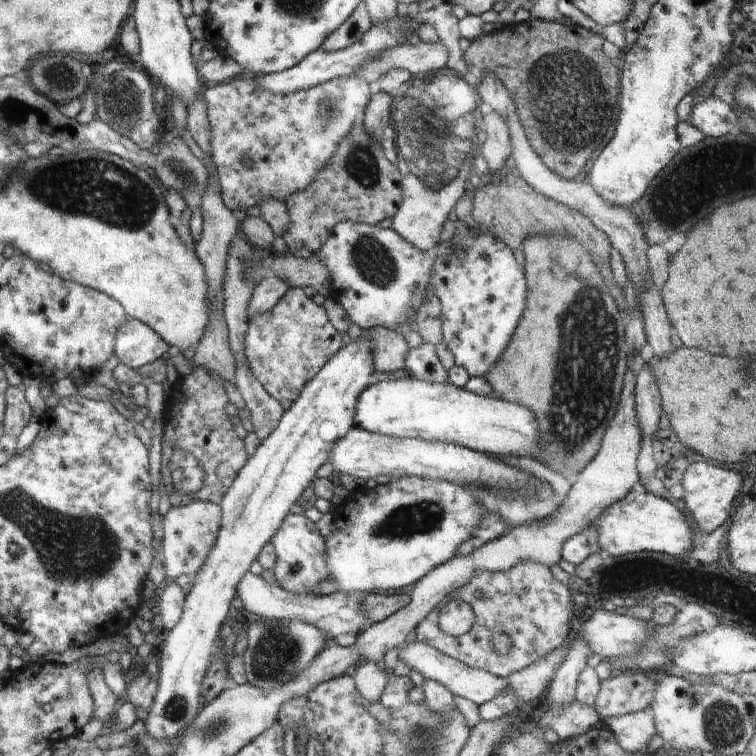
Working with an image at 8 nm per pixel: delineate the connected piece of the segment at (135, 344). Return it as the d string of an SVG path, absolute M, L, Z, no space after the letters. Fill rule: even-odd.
M128 317L117 330L114 356L119 363L137 371L142 366L158 361L170 349L169 344L152 327Z

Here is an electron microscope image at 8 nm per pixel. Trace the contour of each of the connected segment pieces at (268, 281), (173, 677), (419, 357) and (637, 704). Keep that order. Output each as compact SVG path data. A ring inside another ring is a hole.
M275 275L264 278L255 288L247 309L247 321L249 317L262 315L271 310L280 298L284 297L288 286Z
M362 336L362 340L358 342L350 342L342 348L342 351L339 351L334 358L330 359L330 362L305 386L304 392L301 394L293 404L288 408L288 410L283 412L283 416L279 419L278 425L274 428L274 431L261 442L260 446L256 450L256 453L253 456L250 456L249 460L244 464L244 467L238 472L237 478L234 480L234 483L230 486L230 489L223 495L223 498L220 500L219 505L222 506L223 511L223 522L221 523L221 529L217 534L217 541L215 542L211 554L206 558L205 565L201 567L201 570L196 574L196 577L193 579L192 585L188 586L186 591L186 598L183 603L183 612L181 613L180 619L177 621L177 624L170 630L162 633L162 637L159 642L159 648L157 651L157 661L160 667L160 672L158 672L157 680L157 692L154 694L153 705L150 706L150 709L146 710L148 716L146 716L146 721L144 721L144 729L148 733L148 737L151 737L154 741L168 741L174 739L174 736L179 736L180 732L190 726L194 722L194 718L198 713L198 694L200 694L200 682L202 682L202 676L208 668L210 660L212 660L212 650L214 650L214 644L218 640L218 634L220 634L220 628L222 624L226 622L228 618L228 608L230 608L230 602L232 598L236 596L236 586L239 586L243 578L248 574L252 562L256 560L256 556L261 554L261 551L267 544L272 542L272 539L277 535L277 531L284 524L285 518L289 515L290 508L293 505L297 504L297 500L306 490L308 484L311 484L317 477L319 477L323 472L325 472L330 454L332 454L332 448L334 444L337 444L346 434L349 433L351 429L354 428L355 416L356 416L356 407L357 402L362 393L365 393L365 390L369 387L370 377L373 376L373 373L376 369L373 360L373 342L370 339Z
M423 343L418 348L409 348L404 368L409 377L428 383L448 383L448 372L440 364L434 345Z
M624 670L614 674L610 679L600 680L600 689L595 701L595 709L601 719L621 716L650 709L656 684L656 675L653 673Z

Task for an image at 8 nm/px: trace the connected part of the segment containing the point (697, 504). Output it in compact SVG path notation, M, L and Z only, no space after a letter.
M706 462L682 466L682 474L681 485L684 489L683 500L686 505L684 508L690 512L700 532L713 532L722 526L730 516L732 502L743 486L741 475L732 470L726 470L726 468L706 464Z

